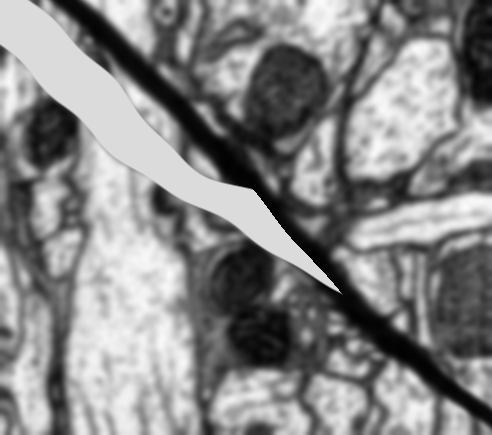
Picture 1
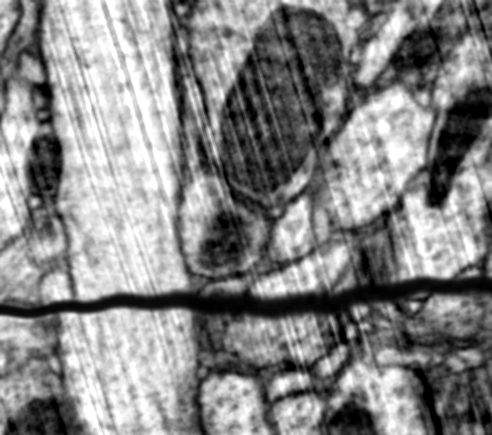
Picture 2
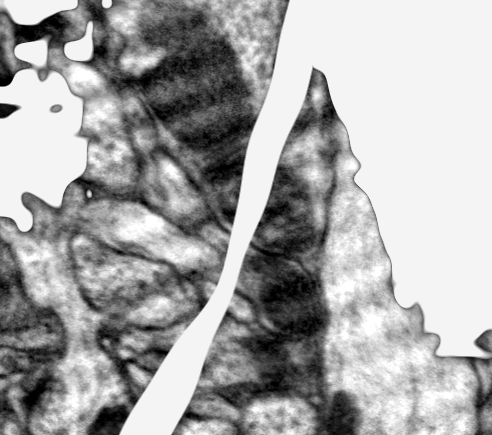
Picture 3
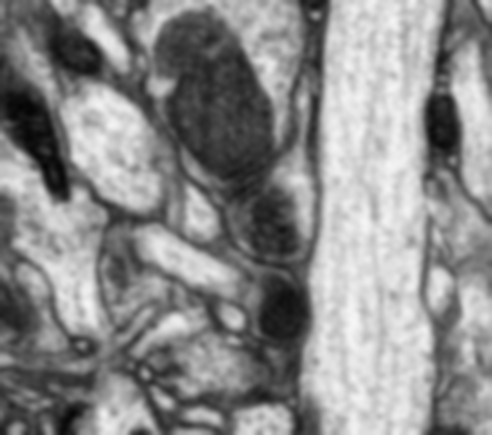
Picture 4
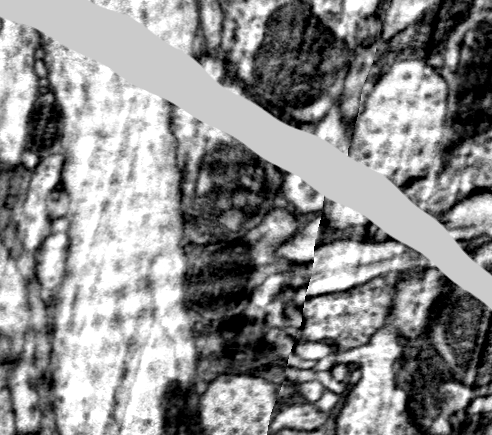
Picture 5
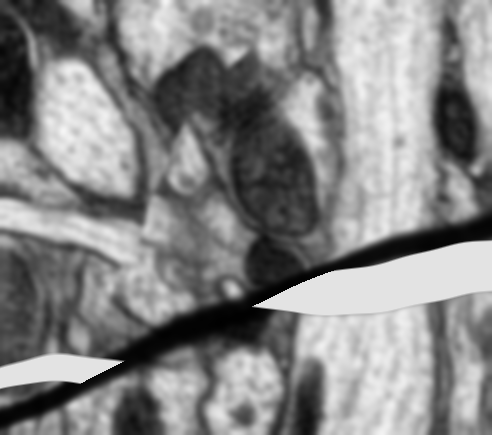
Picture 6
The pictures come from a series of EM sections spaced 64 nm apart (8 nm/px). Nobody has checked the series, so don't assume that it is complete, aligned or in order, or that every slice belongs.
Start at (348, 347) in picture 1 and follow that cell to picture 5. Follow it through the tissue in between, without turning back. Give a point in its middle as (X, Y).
(328, 399)

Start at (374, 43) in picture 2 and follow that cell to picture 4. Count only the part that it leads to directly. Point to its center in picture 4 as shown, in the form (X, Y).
(92, 21)

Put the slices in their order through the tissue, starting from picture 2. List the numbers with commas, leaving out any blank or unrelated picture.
2, 4, 3, 5, 6, 1

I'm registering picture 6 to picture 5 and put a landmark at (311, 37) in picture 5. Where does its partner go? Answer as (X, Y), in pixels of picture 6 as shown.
(189, 83)

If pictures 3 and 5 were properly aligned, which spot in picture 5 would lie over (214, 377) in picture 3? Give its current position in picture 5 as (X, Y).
(286, 395)

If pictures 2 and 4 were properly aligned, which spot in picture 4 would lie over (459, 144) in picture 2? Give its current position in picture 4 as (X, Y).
(36, 143)

